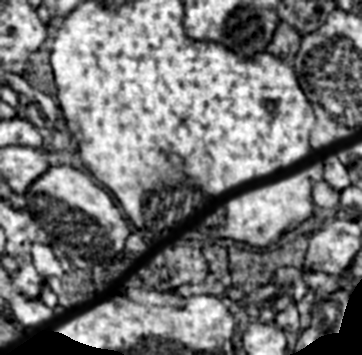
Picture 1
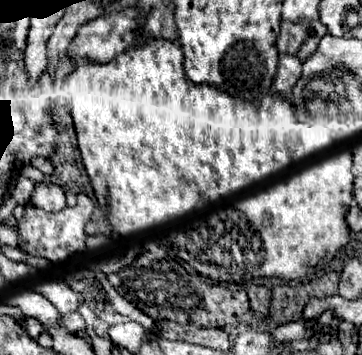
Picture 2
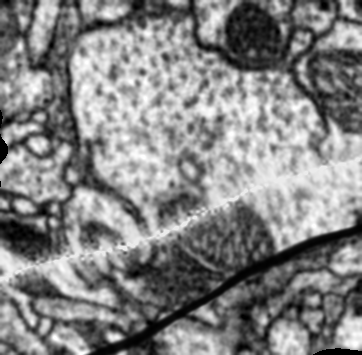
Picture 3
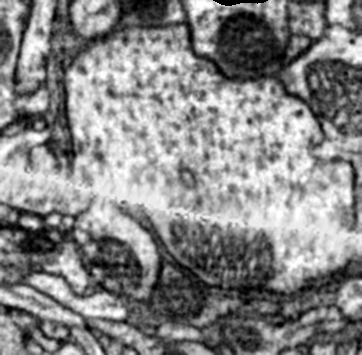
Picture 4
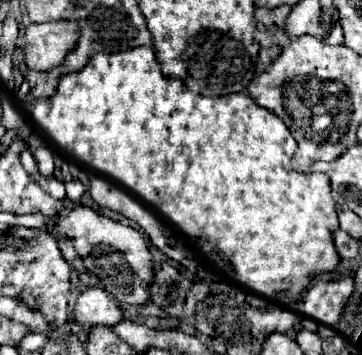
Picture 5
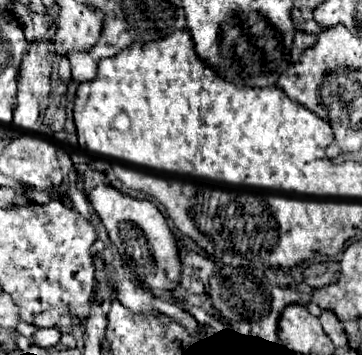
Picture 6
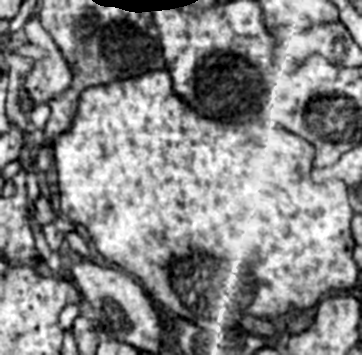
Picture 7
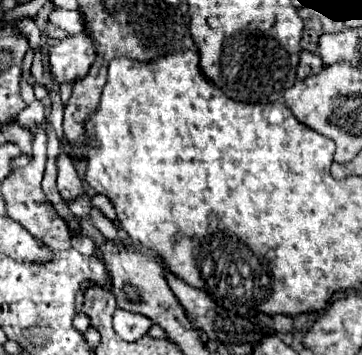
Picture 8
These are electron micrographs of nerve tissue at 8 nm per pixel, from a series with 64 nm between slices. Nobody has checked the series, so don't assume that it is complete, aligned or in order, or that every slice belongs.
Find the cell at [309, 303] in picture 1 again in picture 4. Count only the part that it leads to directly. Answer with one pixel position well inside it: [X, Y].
[346, 352]

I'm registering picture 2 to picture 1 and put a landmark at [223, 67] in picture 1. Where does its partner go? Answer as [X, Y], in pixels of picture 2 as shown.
[226, 108]

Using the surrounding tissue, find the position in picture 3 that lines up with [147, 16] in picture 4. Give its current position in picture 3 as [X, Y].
[153, 10]

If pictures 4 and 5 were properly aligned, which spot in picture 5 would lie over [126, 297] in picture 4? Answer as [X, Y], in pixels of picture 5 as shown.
[111, 293]

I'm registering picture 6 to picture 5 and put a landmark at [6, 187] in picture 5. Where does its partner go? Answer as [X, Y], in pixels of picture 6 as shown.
[27, 157]

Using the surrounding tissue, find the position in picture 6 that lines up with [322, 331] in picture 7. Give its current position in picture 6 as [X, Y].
[347, 284]

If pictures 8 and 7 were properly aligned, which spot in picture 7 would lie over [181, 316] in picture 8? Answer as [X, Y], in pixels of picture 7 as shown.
[167, 343]

